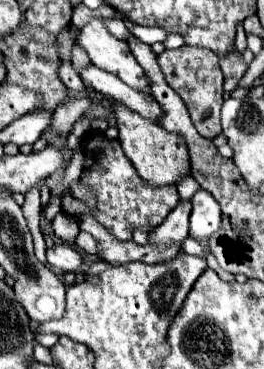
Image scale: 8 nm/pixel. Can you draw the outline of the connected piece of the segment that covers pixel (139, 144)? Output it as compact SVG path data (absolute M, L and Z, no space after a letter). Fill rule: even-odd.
M119 103L115 105L115 115L117 115L121 147L145 183L149 183L153 187L175 185L179 179L189 175L189 155L187 155L185 143L181 143L179 135L173 135L173 133L165 131L161 125L141 119L141 115L137 115L135 111L129 111L127 107L121 107Z

